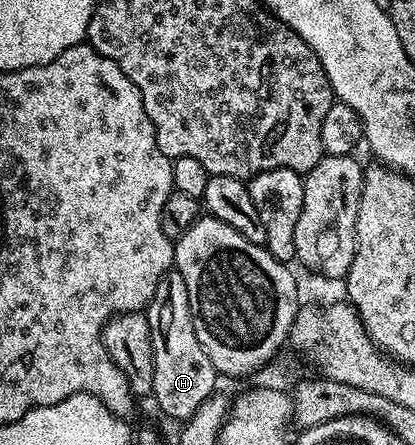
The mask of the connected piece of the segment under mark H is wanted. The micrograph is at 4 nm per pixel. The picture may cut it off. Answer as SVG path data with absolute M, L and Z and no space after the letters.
M175 270L168 272L158 282L146 315L152 331L154 350L154 386L151 399L172 420L187 422L192 415L217 391L218 373L210 362L198 334L194 334L194 322L190 310L190 294L186 290L186 278Z

